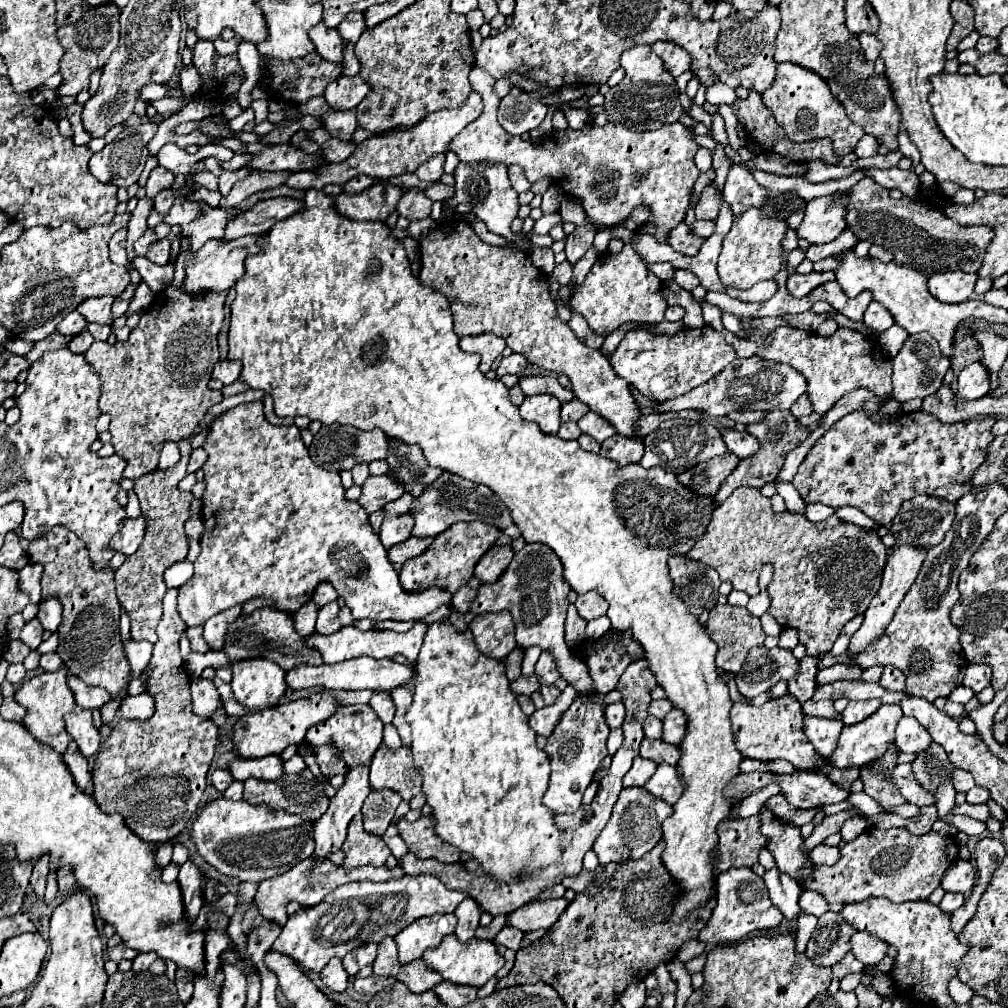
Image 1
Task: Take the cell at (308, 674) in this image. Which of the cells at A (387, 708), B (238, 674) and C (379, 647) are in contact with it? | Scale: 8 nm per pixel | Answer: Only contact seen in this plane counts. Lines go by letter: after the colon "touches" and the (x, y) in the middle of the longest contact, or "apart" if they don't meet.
A: touches (382, 691)
B: touches (284, 679)
C: touches (355, 658)

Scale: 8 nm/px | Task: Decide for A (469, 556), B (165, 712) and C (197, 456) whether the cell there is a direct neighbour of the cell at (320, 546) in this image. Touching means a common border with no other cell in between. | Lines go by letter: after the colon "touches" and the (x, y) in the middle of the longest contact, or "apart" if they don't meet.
A: touches (422, 590)
B: touches (177, 610)
C: touches (206, 456)

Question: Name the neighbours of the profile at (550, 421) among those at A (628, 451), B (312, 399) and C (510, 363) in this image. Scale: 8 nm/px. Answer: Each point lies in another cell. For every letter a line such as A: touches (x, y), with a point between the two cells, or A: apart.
A: apart
B: touches (535, 422)
C: apart

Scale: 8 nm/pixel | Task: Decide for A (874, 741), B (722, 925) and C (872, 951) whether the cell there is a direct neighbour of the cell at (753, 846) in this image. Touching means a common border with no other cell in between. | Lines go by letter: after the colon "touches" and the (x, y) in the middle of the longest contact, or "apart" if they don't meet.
A: apart
B: touches (734, 867)
C: apart

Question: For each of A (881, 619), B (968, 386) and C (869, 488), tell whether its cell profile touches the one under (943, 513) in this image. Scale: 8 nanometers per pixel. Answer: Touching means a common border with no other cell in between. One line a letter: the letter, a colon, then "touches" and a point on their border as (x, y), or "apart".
A: touches (910, 544)
B: apart
C: touches (921, 495)

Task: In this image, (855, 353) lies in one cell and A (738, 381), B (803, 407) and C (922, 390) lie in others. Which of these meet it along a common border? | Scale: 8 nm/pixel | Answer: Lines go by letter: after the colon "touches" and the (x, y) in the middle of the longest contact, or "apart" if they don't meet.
A: touches (786, 365)
B: touches (810, 400)
C: touches (891, 377)

